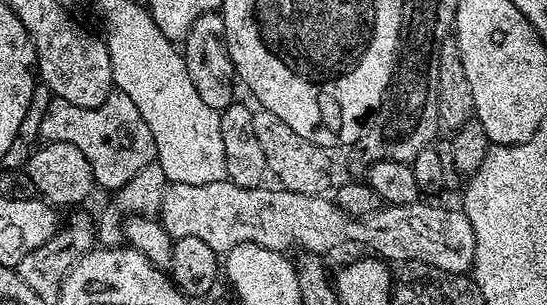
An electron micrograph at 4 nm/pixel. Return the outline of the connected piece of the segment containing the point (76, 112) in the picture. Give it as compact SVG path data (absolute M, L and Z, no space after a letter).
M120 92L110 93L109 99L95 108L79 108L62 98L50 97L49 107L41 124L40 141L72 142L78 137L76 134L117 134L116 181L118 183L131 180L135 172L147 168L147 164L154 162L157 157L151 128L147 128L143 116L139 116L139 108L135 108L131 96Z

